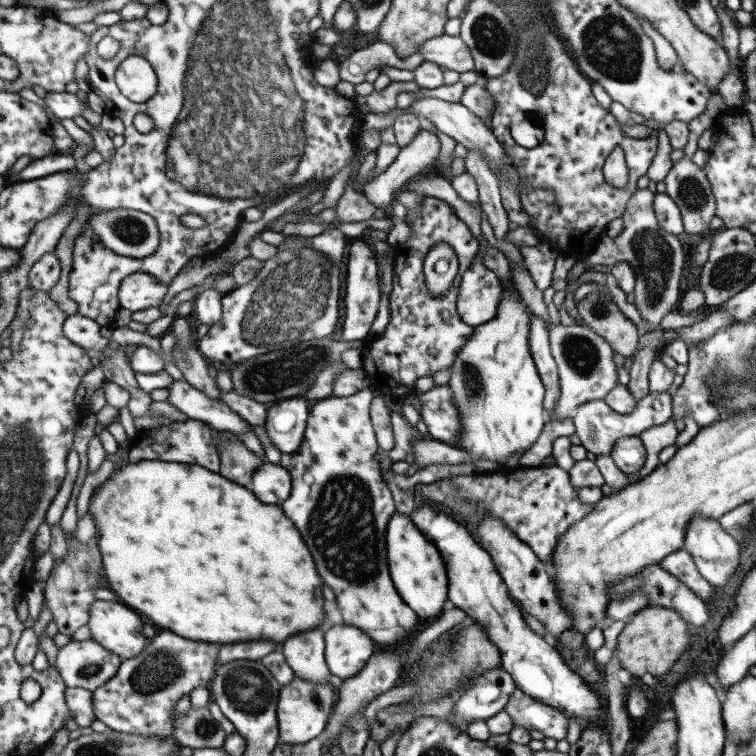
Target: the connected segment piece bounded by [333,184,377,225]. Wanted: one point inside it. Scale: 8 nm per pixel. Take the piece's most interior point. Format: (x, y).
(351, 206)

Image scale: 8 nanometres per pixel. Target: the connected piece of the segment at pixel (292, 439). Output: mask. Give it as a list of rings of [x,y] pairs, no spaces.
[[[299,398],[277,401],[266,410],[265,434],[280,454],[291,453],[299,446],[307,413],[306,402]]]

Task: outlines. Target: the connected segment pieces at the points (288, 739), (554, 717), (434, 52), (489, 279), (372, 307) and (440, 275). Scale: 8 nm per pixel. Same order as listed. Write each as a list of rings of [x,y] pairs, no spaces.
[[[297,676],[289,684],[281,686],[276,702],[278,742],[282,744],[305,744],[314,739],[325,727],[335,702],[335,688],[332,684],[313,684]]]
[[[517,687],[511,692],[503,710],[511,718],[512,726],[521,726],[527,731],[535,730],[556,741],[565,739],[567,718],[563,713],[552,706],[535,701]]]
[[[440,35],[420,45],[417,53],[423,55],[423,61],[433,62],[440,68],[456,73],[474,71],[474,63],[467,46],[459,36]]]
[[[483,233],[479,234],[477,254],[473,256],[471,266],[461,275],[457,284],[457,300],[455,310],[459,319],[469,326],[479,326],[495,318],[499,296],[501,296],[500,281],[495,274],[482,264],[482,255],[487,246]]]
[[[355,240],[348,250],[348,277],[345,280],[345,295],[343,310],[345,317],[341,324],[341,340],[355,341],[369,337],[371,322],[377,314],[379,297],[385,293],[383,279],[379,276],[375,255],[365,244],[364,240]]]
[[[447,244],[431,246],[422,264],[422,274],[427,290],[433,298],[443,296],[458,275],[458,262],[455,253]]]

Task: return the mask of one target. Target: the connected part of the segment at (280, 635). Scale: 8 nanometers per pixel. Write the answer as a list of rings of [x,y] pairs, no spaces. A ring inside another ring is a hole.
[[[137,462],[137,464],[127,464],[127,466],[123,466],[119,472],[114,472],[107,478],[105,483],[98,488],[95,488],[95,493],[91,498],[91,502],[89,502],[89,512],[93,514],[93,522],[95,522],[95,526],[97,526],[97,534],[99,534],[99,552],[101,552],[99,560],[101,561],[101,566],[103,566],[102,580],[103,574],[105,574],[105,580],[107,580],[107,584],[109,584],[109,588],[127,604],[127,606],[131,606],[133,610],[137,610],[139,614],[143,614],[143,616],[147,616],[153,624],[157,624],[157,626],[161,626],[161,628],[165,628],[165,630],[169,630],[169,632],[173,632],[173,634],[177,634],[177,636],[181,636],[181,638],[187,638],[187,640],[197,640],[197,642],[213,642],[213,644],[233,644],[233,642],[253,642],[253,640],[271,640],[271,642],[283,642],[287,636],[291,636],[291,634],[297,634],[297,632],[305,632],[305,630],[313,630],[313,628],[319,627],[324,619],[325,610],[323,610],[323,596],[321,594],[315,594],[315,592],[319,592],[321,590],[321,580],[319,580],[319,576],[317,576],[317,572],[315,572],[315,564],[313,564],[313,560],[311,560],[311,554],[307,552],[307,548],[305,548],[305,544],[303,544],[303,540],[301,540],[301,536],[299,536],[299,532],[295,530],[295,526],[283,516],[282,509],[279,505],[271,505],[271,504],[262,504],[255,498],[254,494],[250,492],[249,488],[244,486],[239,486],[222,478],[218,473],[211,473],[209,470],[203,469],[202,466],[191,464],[177,464],[176,462]]]

